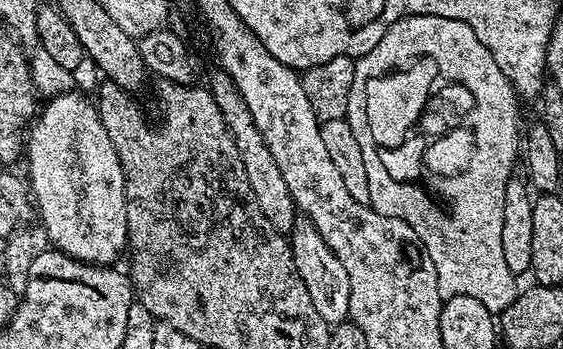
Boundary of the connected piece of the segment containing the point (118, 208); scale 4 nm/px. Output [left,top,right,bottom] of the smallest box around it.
[26,93,128,266]

